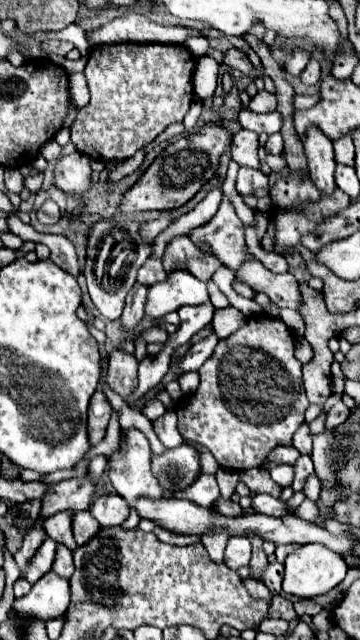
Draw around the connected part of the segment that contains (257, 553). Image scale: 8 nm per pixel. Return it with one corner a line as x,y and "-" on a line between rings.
250,533
246,536
252,545
252,557
250,560
250,571
252,572
251,578
260,580
260,574
264,571
264,568
269,564
267,555
263,549
263,540
257,535

